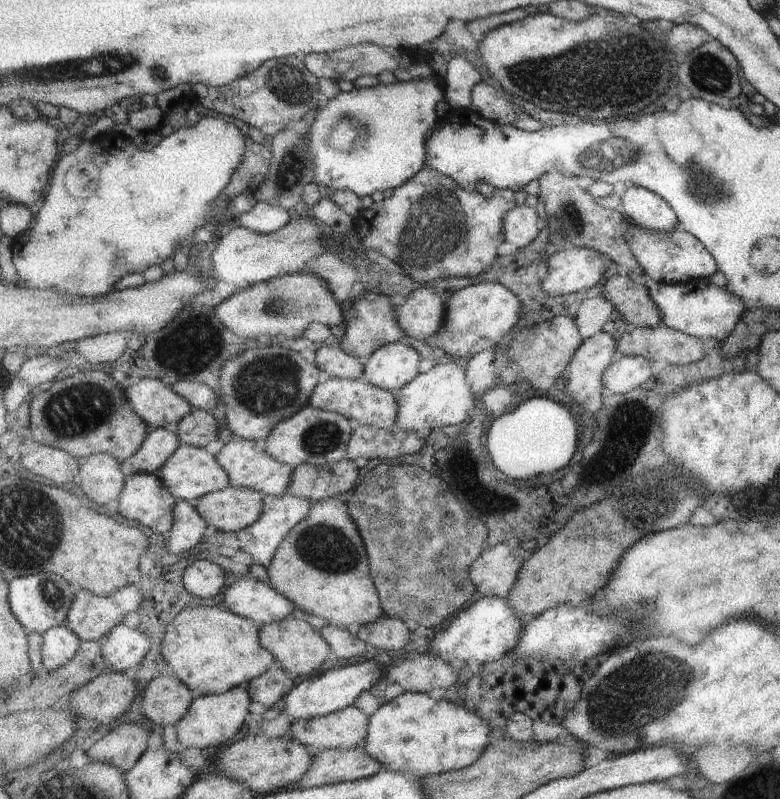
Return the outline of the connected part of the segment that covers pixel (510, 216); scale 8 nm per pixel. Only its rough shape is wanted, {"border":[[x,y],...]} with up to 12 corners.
{"border":[[519,206],[506,215],[506,241],[523,249],[541,226],[535,208]]}

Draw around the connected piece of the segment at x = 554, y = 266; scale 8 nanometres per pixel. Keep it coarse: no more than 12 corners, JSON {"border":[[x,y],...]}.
{"border":[[584,247],[549,259],[543,291],[561,297],[602,283],[608,259]]}

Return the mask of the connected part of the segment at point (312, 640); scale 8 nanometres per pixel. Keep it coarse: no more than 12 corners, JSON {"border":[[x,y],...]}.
{"border":[[288,618],[261,625],[263,648],[288,674],[311,676],[334,656],[321,632]]}

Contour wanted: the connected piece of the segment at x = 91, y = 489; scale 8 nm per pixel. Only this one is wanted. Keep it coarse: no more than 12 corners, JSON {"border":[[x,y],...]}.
{"border":[[108,453],[82,458],[77,483],[91,505],[118,501],[127,484]]}

